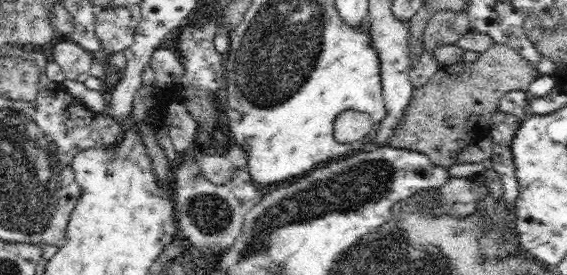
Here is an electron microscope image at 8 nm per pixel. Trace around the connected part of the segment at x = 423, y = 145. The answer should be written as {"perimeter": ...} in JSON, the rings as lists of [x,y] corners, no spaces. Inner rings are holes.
{"perimeter":[[[498,41],[480,53],[474,62],[442,64],[426,85],[413,89],[388,146],[423,153],[433,164],[449,168],[457,163],[455,152],[459,145],[489,135],[492,116],[504,94],[527,91],[539,75],[539,71],[513,47]]]}

